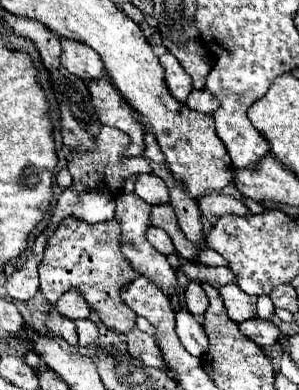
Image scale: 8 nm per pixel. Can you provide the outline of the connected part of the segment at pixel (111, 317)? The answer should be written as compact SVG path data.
M69 218L59 224L59 228L51 234L45 246L45 256L39 264L39 290L45 300L55 306L61 294L77 288L77 292L83 294L85 302L89 302L89 308L107 328L117 332L129 332L135 326L137 314L127 304L123 304L119 290L135 276L139 276L139 272L135 272L121 254L117 220L85 224L81 220Z

